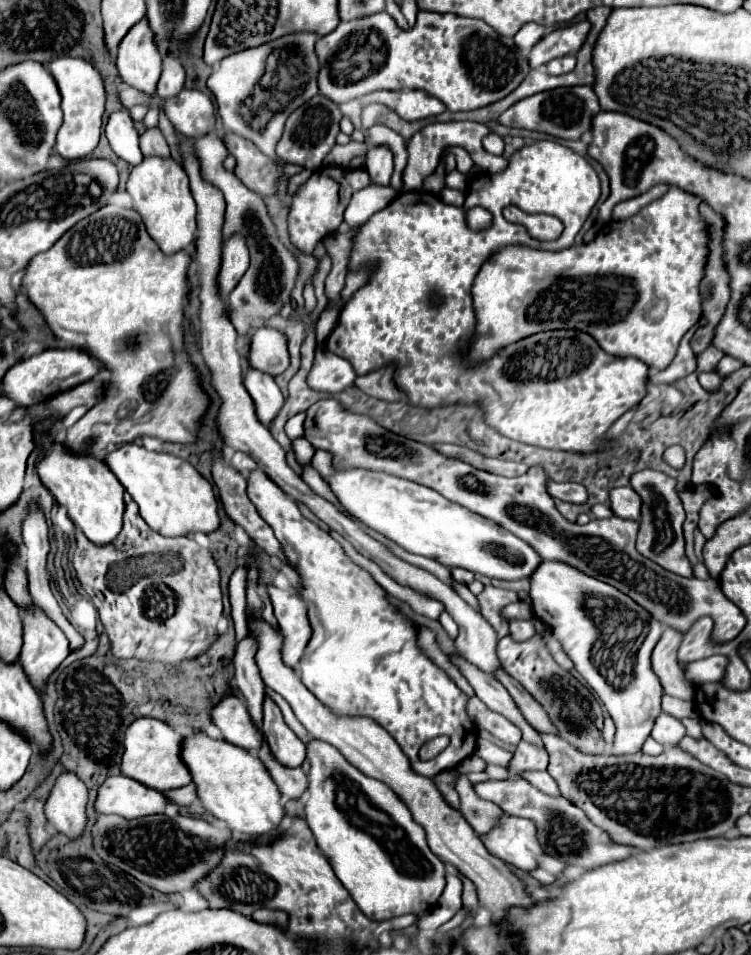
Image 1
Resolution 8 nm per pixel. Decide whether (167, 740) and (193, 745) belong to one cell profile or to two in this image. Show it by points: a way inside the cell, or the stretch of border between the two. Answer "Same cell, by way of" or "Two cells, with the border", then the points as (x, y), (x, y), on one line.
Two cells, with the border (184, 737), (182, 747), (180, 748), (180, 758), (182, 758), (182, 762), (186, 765), (188, 772), (190, 772), (191, 783)

